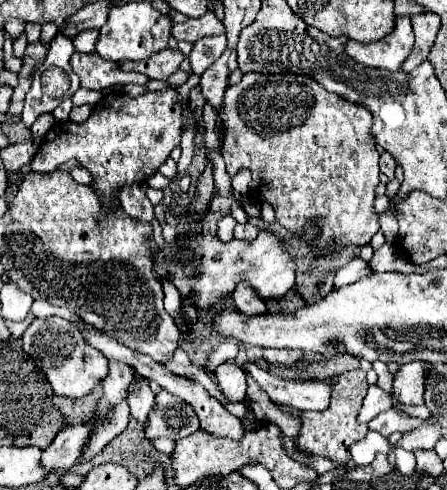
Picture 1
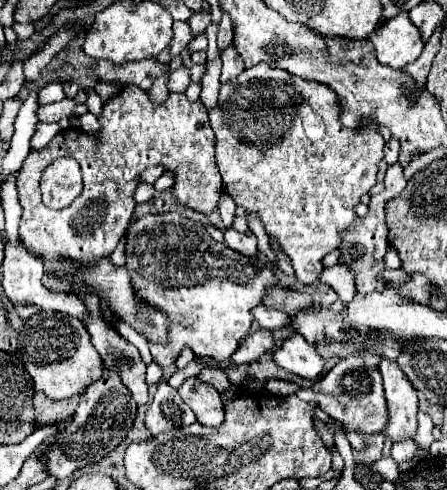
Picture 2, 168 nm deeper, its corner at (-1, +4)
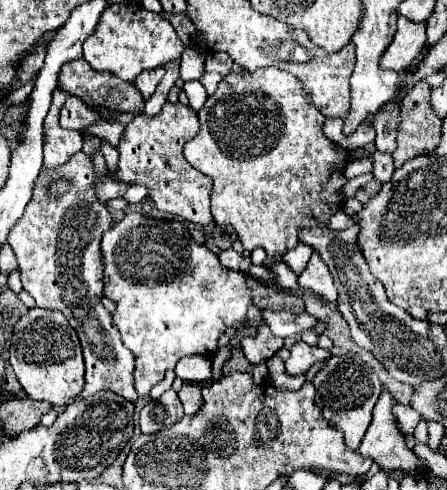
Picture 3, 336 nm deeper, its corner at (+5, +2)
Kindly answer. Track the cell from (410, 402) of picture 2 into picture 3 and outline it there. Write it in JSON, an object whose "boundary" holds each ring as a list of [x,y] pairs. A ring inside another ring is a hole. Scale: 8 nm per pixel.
{"boundary":[[[385,388],[375,404],[373,420],[359,446],[359,454],[377,462],[381,470],[401,468],[405,472],[413,472],[417,468],[417,456],[405,446],[403,434],[393,424],[395,416],[391,414],[391,406],[393,396]]]}

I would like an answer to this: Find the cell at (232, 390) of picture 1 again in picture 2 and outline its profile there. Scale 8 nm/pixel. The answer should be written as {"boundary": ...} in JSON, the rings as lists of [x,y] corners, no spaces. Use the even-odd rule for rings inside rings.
{"boundary":[[[177,212],[147,214],[131,226],[127,234],[127,270],[131,274],[137,296],[169,314],[169,344],[159,346],[149,342],[153,360],[161,368],[171,366],[183,346],[191,346],[195,356],[211,356],[217,362],[227,362],[227,368],[237,368],[237,364],[231,362],[231,356],[237,350],[239,342],[249,334],[253,322],[251,308],[255,308],[267,294],[267,290],[277,284],[277,276],[273,274],[273,270],[259,258],[239,256],[225,244],[215,242],[207,234],[203,224]]]}

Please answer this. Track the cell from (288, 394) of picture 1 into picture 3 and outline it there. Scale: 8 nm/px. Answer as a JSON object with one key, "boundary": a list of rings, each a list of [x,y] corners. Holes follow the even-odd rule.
{"boundary":[[[343,354],[343,356],[331,356],[325,366],[317,372],[313,378],[313,386],[317,390],[315,402],[321,408],[321,414],[329,422],[331,428],[337,428],[345,436],[345,444],[351,450],[357,450],[361,444],[361,438],[367,432],[367,426],[371,422],[373,406],[379,400],[379,394],[383,390],[377,374],[371,366],[367,366],[361,358]]]}

